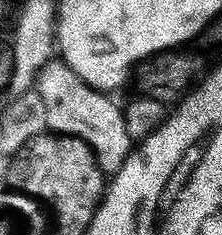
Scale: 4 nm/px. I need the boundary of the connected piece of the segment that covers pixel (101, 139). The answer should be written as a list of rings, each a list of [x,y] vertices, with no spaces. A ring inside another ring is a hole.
[[[54,58],[38,73],[37,92],[44,102],[47,129],[60,136],[75,136],[94,151],[96,162],[103,173],[113,174],[124,166],[132,150],[126,113],[117,108],[105,91],[90,88],[61,59]],[[114,144],[114,148],[112,147]]]

